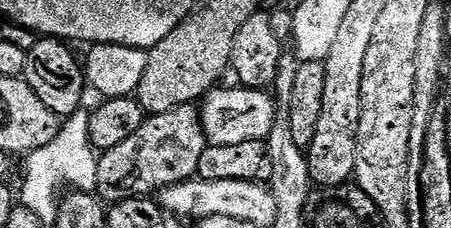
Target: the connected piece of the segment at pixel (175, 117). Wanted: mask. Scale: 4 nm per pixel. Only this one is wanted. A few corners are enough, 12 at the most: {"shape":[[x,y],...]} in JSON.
{"shape":[[195,105],[145,117],[99,155],[105,203],[197,177]]}

